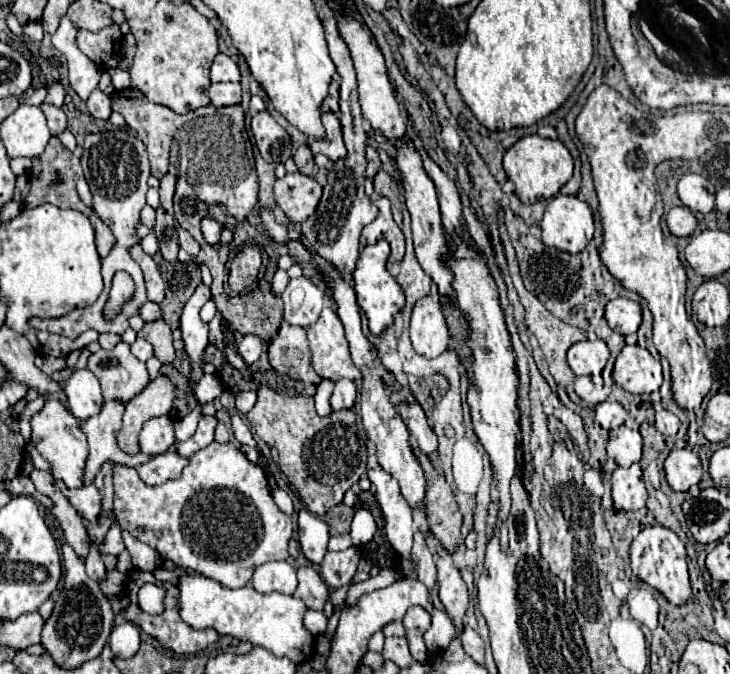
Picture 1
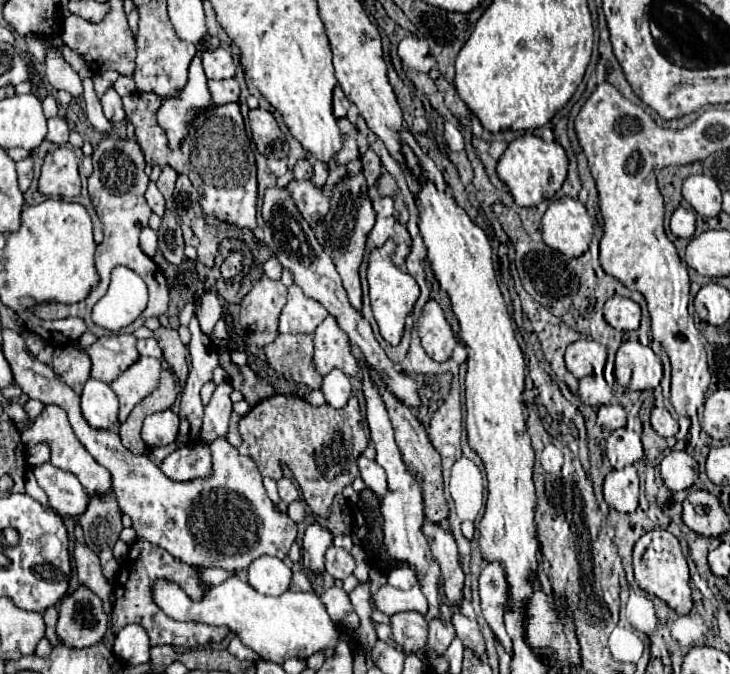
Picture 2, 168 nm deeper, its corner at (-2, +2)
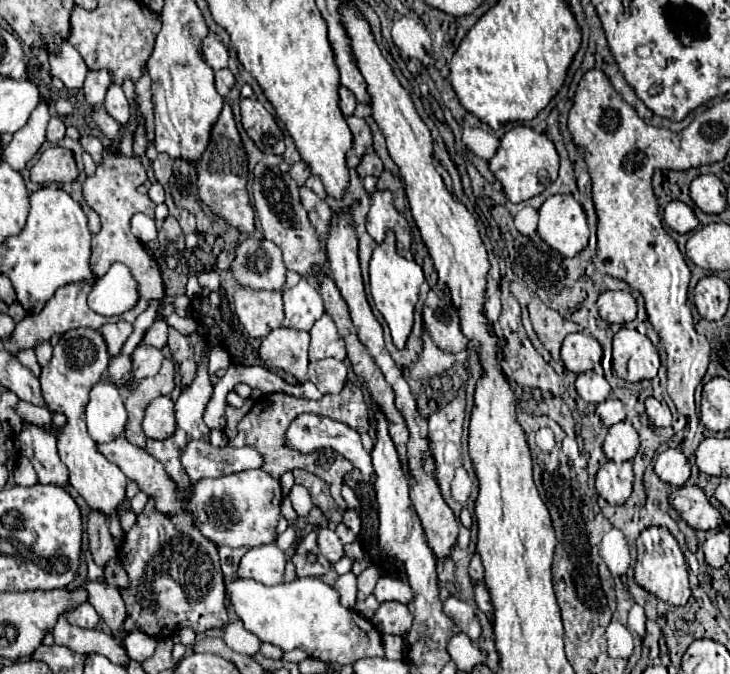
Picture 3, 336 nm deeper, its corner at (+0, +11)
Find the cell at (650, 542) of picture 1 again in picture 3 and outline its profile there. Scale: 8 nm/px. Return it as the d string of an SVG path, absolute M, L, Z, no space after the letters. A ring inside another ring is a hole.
M663 526L645 528L637 538L637 562L635 562L635 582L655 594L659 600L675 606L687 604L691 596L685 556L675 540L675 536Z

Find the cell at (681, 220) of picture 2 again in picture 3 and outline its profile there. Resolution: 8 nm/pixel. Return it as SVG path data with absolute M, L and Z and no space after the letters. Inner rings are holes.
M669 202L665 212L663 212L663 220L667 222L669 228L673 228L675 232L679 234L687 234L687 232L693 232L699 224L695 212L685 204L685 202Z

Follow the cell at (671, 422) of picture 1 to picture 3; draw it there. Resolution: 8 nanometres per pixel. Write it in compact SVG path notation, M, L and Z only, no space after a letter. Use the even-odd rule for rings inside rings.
M647 398L645 406L647 406L647 414L655 426L671 426L671 412L665 402L659 402L655 398Z

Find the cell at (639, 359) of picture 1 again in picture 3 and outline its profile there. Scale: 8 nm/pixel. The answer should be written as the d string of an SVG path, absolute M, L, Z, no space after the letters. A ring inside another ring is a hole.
M621 328L613 336L613 370L627 382L651 380L659 370L659 354L645 334Z

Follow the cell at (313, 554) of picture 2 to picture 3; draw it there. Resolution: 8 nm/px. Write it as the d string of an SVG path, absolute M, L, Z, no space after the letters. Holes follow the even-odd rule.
M311 532L295 550L291 562L297 568L297 576L323 576L331 564L321 556L317 548L317 532Z

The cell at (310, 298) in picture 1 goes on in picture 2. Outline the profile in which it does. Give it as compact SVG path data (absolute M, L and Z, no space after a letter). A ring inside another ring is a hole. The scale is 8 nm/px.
M297 285L289 287L287 305L279 317L279 333L313 333L317 325L327 317L327 309L315 299L303 295Z

